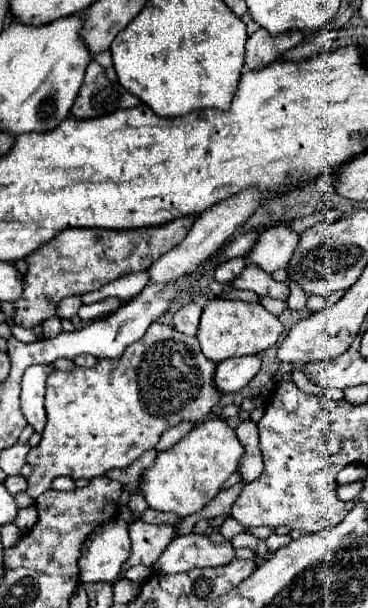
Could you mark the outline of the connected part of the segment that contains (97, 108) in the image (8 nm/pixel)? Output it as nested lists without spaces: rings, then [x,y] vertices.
[[[90,61],[86,67],[86,77],[82,83],[82,89],[72,105],[72,117],[74,119],[94,119],[108,113],[114,113],[118,109],[130,109],[140,103],[138,97],[130,95],[122,85],[114,85],[108,81],[102,65],[96,61]]]

